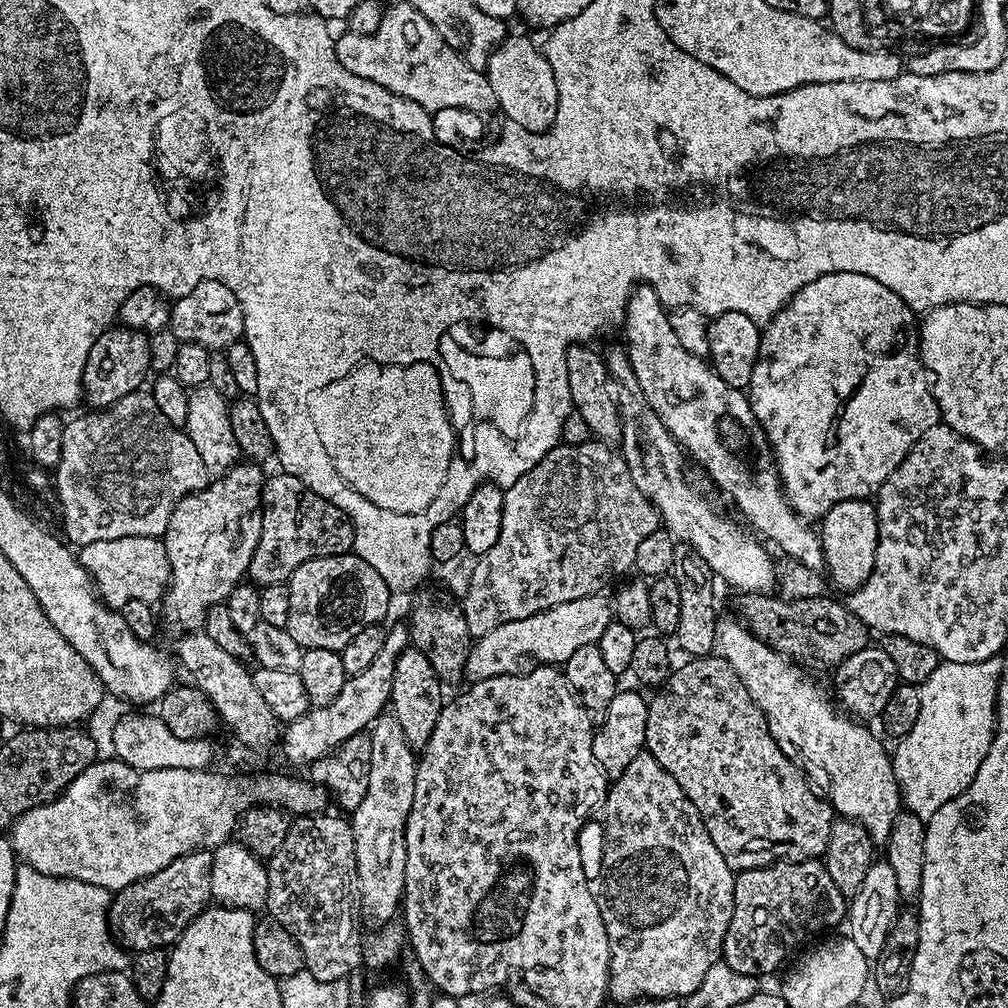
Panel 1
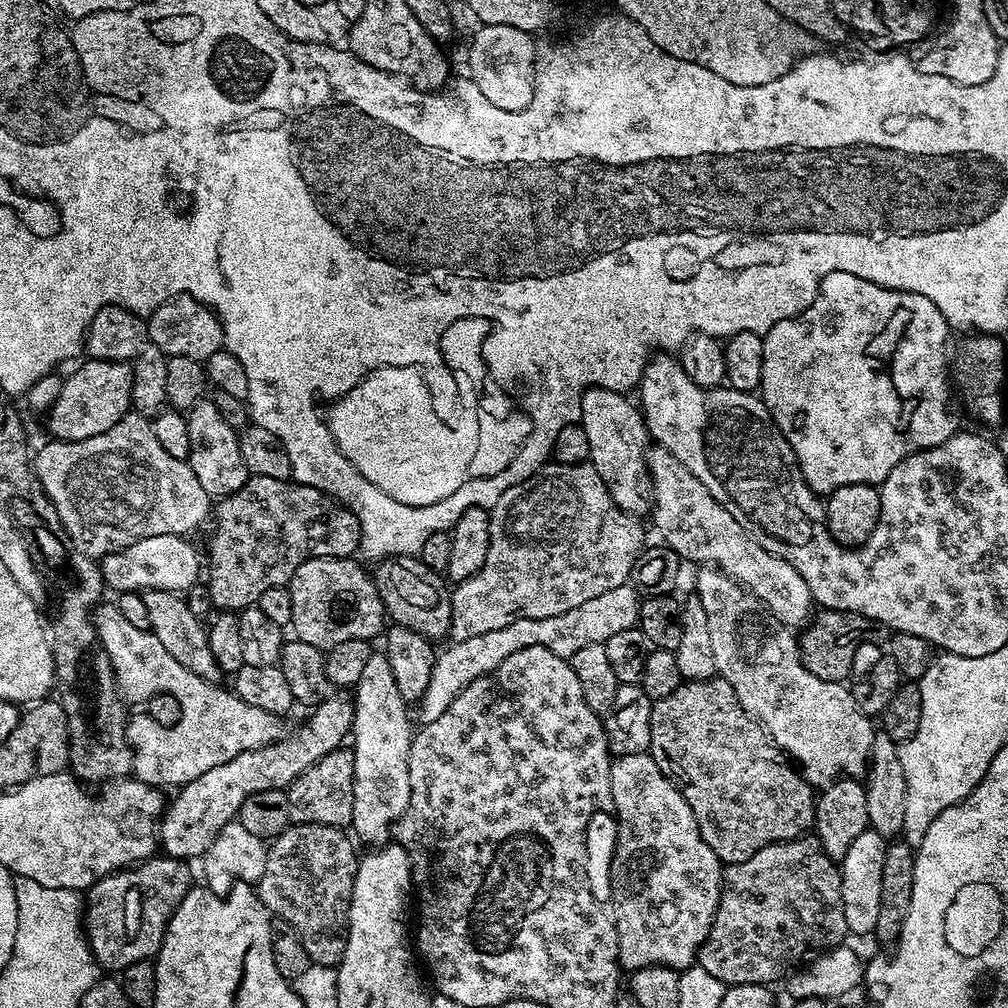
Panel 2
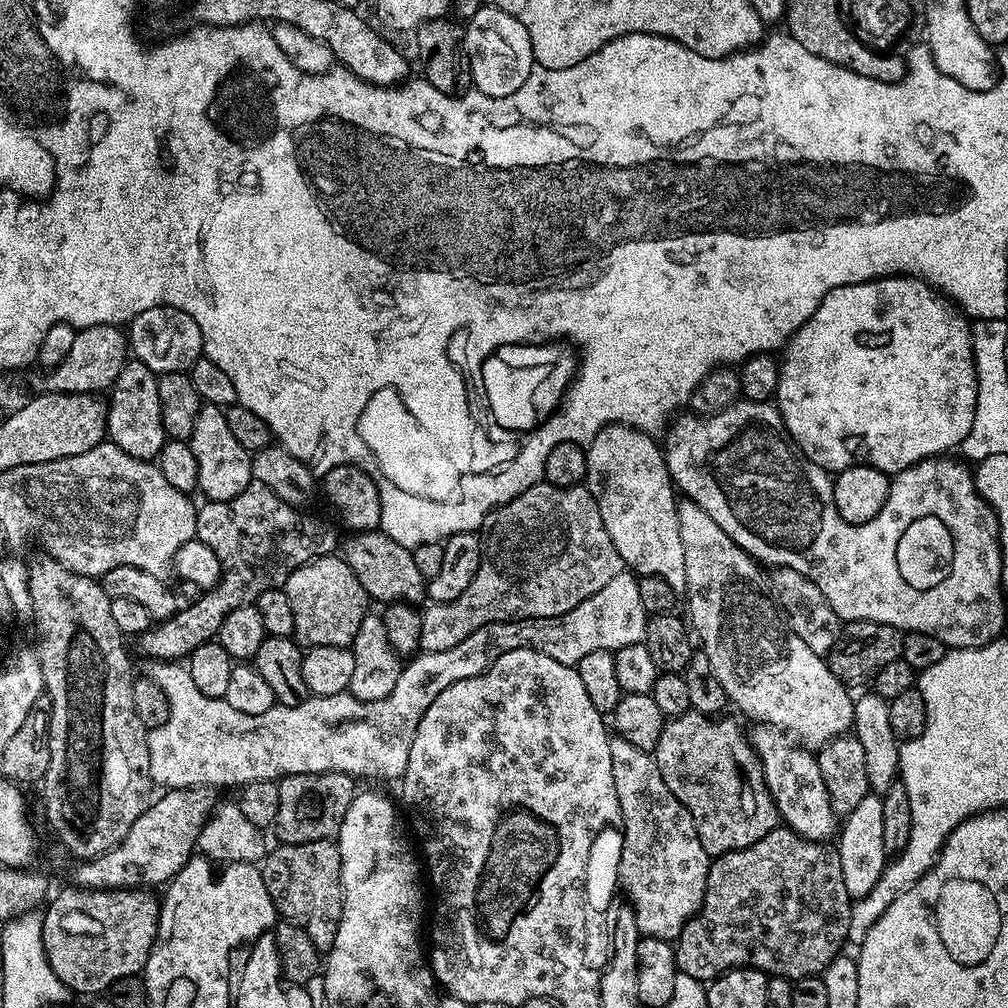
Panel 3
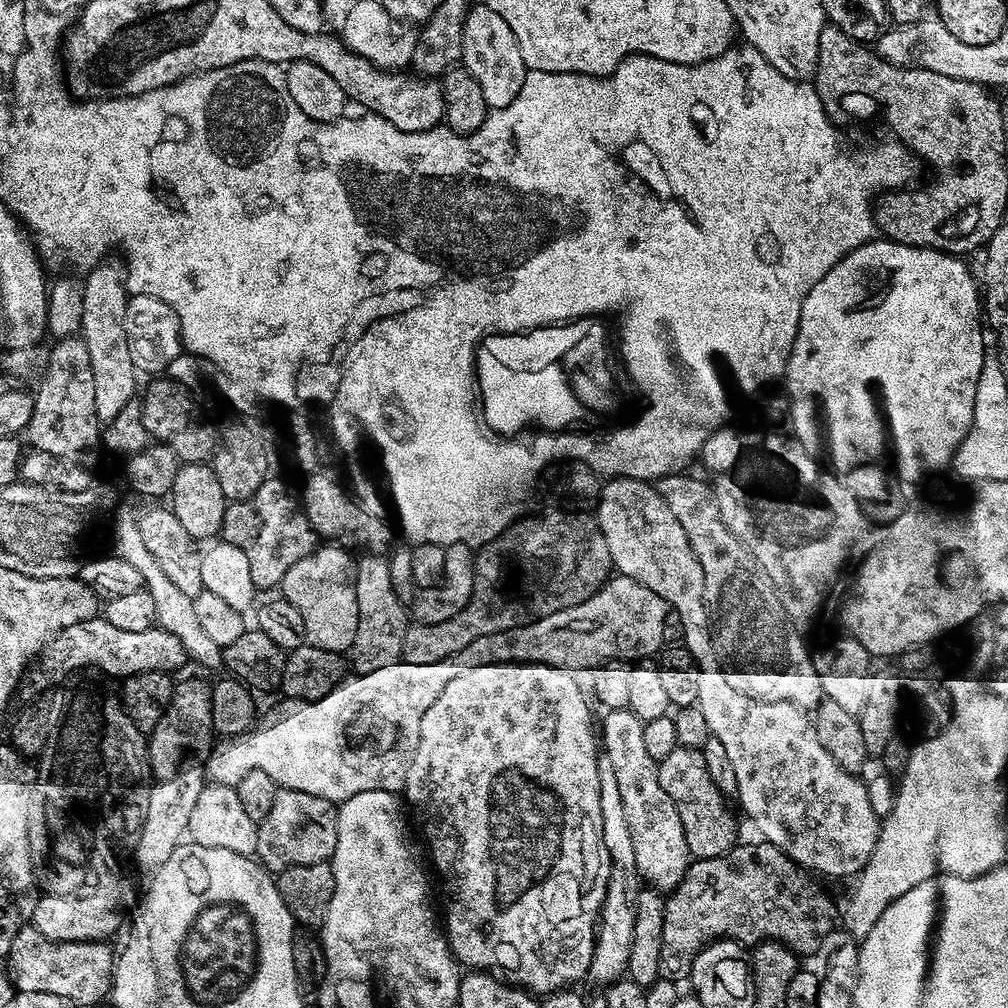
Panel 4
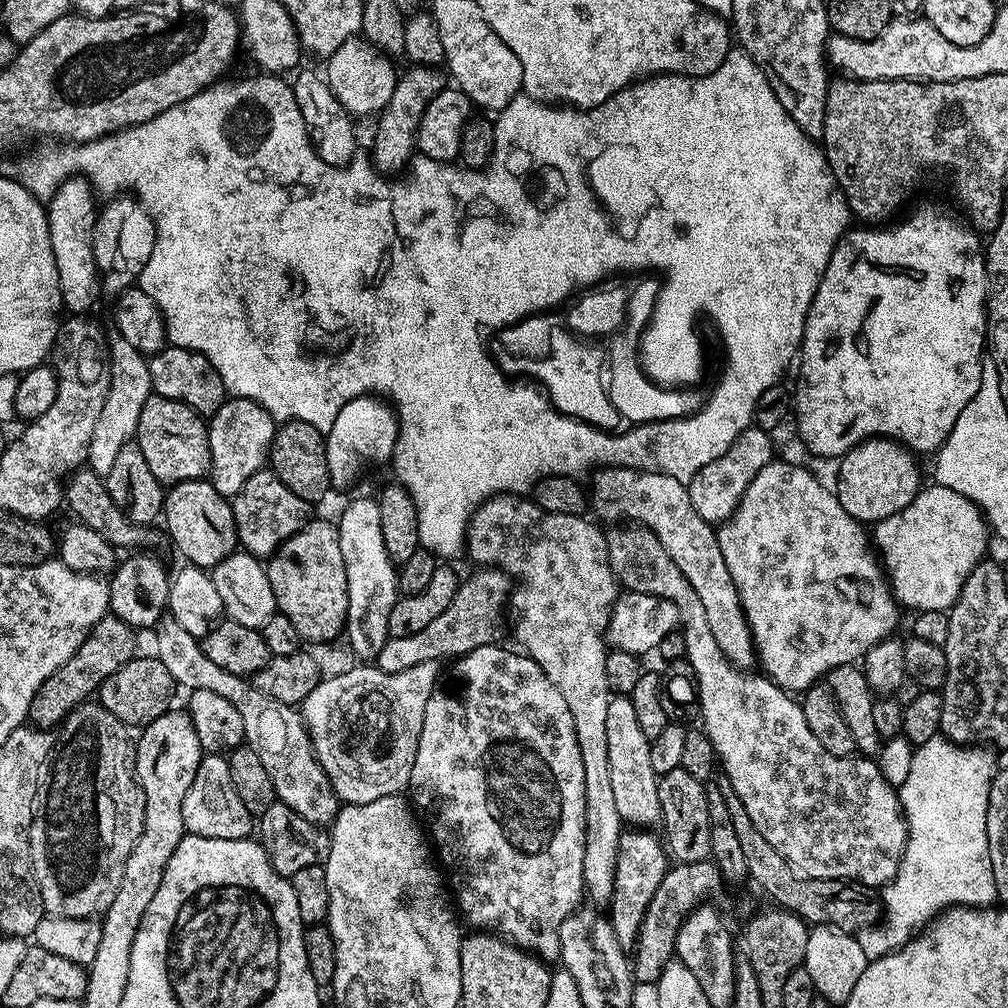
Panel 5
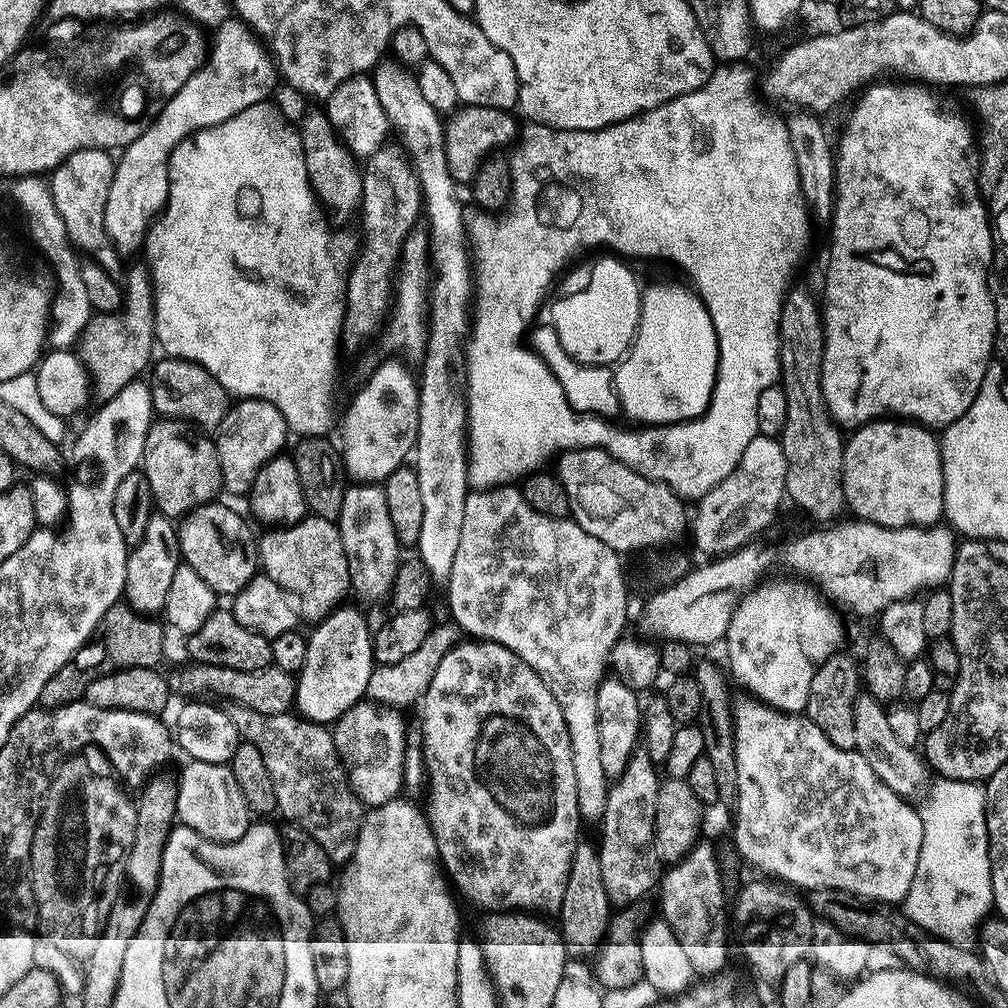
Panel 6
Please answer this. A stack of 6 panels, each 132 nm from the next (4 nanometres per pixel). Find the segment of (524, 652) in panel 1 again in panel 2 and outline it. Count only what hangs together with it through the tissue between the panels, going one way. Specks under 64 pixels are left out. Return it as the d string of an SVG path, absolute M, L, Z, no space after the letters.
M623 584L614 590L606 590L606 594L598 594L598 598L590 598L590 602L582 602L582 606L574 606L574 610L566 610L566 614L558 614L554 618L515 620L510 622L510 626L502 626L502 630L490 630L490 634L478 634L478 638L449 643L449 648L437 655L430 682L418 701L419 723L426 725L434 722L434 718L441 714L446 714L446 706L450 706L452 699L466 690L470 682L502 666L502 662L506 662L510 654L526 646L542 646L554 654L570 658L574 650L582 650L582 646L604 644L621 630L637 627L641 601L635 588Z

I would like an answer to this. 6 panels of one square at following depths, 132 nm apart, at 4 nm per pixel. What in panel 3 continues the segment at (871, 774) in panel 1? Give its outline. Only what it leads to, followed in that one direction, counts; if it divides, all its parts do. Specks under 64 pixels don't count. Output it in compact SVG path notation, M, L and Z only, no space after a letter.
M687 498L681 499L676 505L676 515L682 534L682 550L686 554L686 616L695 635L700 635L699 647L706 654L712 674L729 701L733 705L736 703L752 722L781 729L809 750L819 750L835 736L845 735L852 727L853 693L828 669L827 659L814 654L814 650L794 634L773 597L769 581L760 573L761 565L743 552L702 506Z

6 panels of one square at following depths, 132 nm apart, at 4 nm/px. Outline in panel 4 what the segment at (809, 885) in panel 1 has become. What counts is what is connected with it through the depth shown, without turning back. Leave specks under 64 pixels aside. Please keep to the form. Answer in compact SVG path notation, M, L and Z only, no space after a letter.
M744 842L737 843L735 848L731 848L726 854L722 854L718 858L706 858L705 860L693 859L688 866L688 874L684 881L680 883L677 888L670 893L664 901L664 925L662 926L662 962L660 963L660 971L669 981L684 980L687 981L692 975L692 963L694 958L703 950L706 944L712 943L713 940L726 939L735 940L741 946L755 946L760 941L773 940L780 944L784 944L797 957L809 958L818 950L819 944L828 934L834 931L838 924L838 904L831 900L830 897L824 893L824 888L819 884L817 877L813 875L809 869L804 868L800 864L796 864L791 860L787 853L778 846L759 842L760 844L744 844Z

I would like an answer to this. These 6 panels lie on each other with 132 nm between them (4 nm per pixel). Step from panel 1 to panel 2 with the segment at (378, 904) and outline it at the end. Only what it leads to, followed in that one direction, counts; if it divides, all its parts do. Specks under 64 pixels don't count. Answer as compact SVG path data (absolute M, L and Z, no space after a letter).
M380 650L373 651L362 669L362 678L354 686L350 733L354 754L354 814L350 828L361 845L368 844L364 846L383 845L410 802L408 763L414 727L408 721L408 708L394 682L394 670L390 670L387 655Z

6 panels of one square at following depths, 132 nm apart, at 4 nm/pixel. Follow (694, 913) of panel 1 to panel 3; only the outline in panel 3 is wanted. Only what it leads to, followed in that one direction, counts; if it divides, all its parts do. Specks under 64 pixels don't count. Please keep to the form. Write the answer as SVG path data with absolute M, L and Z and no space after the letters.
M616 738L610 746L610 762L614 770L614 790L618 790L624 835L619 887L623 894L625 892L628 895L626 900L637 918L641 936L674 942L679 938L689 918L702 906L710 857L698 838L692 815L666 788L666 782L662 782L662 774L658 770L653 753L638 750L638 746L630 746L630 742Z

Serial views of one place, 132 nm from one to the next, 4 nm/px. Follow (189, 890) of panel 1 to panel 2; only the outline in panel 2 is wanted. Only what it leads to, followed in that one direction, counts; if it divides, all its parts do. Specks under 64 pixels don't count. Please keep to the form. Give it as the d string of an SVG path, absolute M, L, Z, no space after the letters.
M160 854L131 868L111 872L87 889L82 927L92 957L101 969L108 971L109 968L112 971L109 973L119 974L134 962L155 957L170 918L193 887L192 872L188 868L191 867L185 861Z

